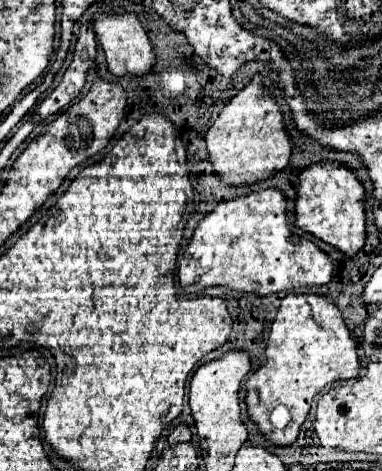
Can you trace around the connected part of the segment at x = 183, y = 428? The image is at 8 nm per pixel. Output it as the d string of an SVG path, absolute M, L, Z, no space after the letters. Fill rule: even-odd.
M178 423L178 425L170 431L168 441L170 441L170 445L176 445L176 443L180 443L180 441L188 441L190 435L192 435L192 433L190 433L188 425L186 425L186 423Z

